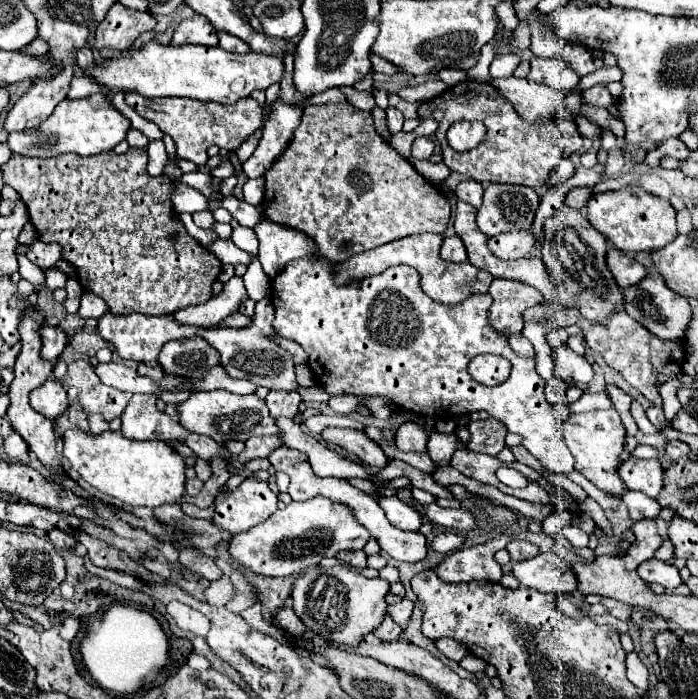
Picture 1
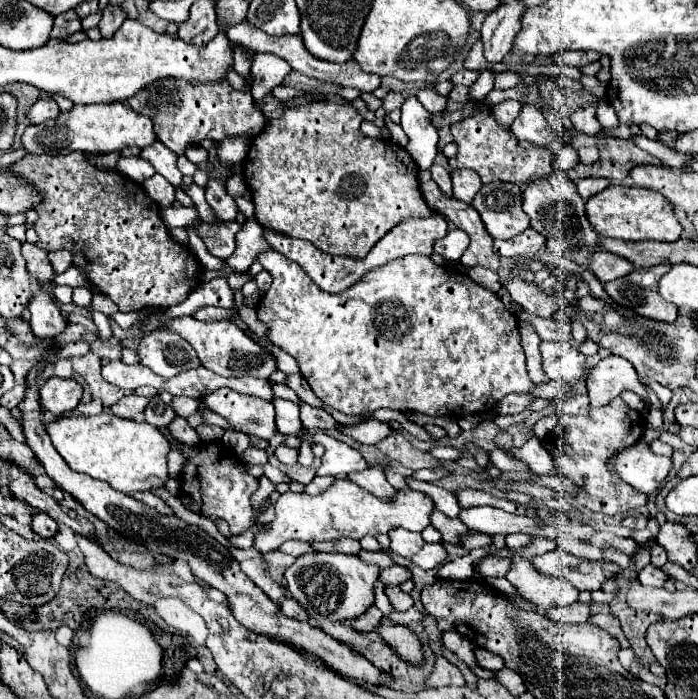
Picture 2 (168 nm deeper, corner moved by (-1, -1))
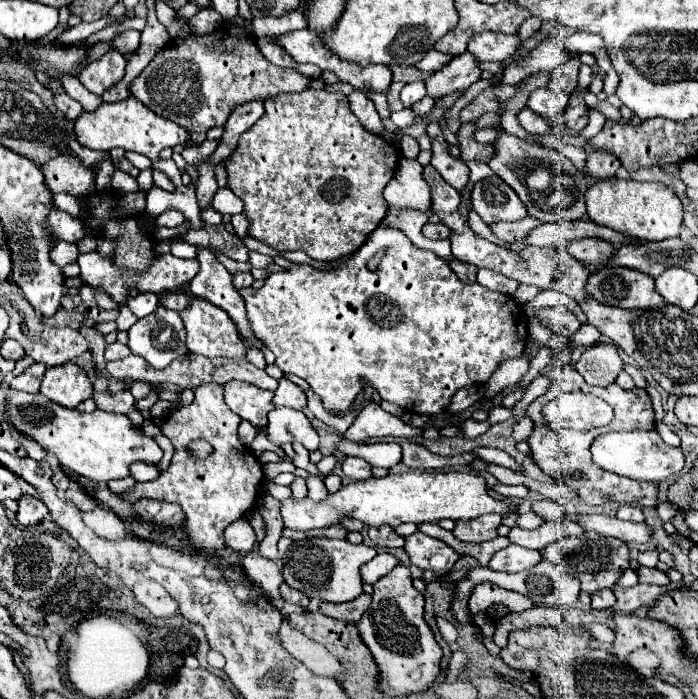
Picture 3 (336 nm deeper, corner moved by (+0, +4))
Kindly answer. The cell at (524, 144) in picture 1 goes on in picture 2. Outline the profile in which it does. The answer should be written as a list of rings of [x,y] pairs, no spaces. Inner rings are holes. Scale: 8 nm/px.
[[[491,109],[467,117],[459,123],[451,125],[451,133],[459,151],[455,157],[449,159],[451,169],[473,169],[479,173],[483,183],[491,181],[509,181],[517,185],[525,185],[535,177],[547,177],[553,171],[553,153],[549,149],[521,149],[511,129],[497,125]]]

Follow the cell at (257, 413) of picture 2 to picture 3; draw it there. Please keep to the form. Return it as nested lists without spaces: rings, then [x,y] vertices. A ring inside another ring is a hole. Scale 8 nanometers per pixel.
[[[228,382],[224,384],[224,400],[232,412],[236,412],[242,420],[248,420],[252,426],[262,428],[268,424],[266,414],[272,406],[272,392],[260,390],[246,382]]]

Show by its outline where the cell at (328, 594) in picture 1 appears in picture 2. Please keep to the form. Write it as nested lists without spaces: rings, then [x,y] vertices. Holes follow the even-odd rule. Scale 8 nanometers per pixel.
[[[305,553],[297,557],[297,561],[285,571],[287,589],[293,599],[299,601],[301,607],[315,621],[347,621],[359,617],[373,605],[373,583],[379,577],[379,567],[373,563],[365,563],[361,557],[345,555],[345,553]]]

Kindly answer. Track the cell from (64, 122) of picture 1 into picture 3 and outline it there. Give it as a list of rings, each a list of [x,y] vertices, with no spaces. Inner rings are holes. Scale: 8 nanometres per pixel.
[[[126,98],[122,102],[114,102],[114,104],[102,104],[96,112],[82,112],[76,120],[74,120],[74,128],[72,132],[76,134],[78,142],[82,146],[88,146],[92,150],[112,150],[112,148],[124,148],[124,150],[132,150],[138,154],[148,156],[152,162],[160,160],[160,150],[162,148],[174,148],[182,142],[186,142],[190,138],[190,134],[180,128],[178,124],[156,116],[154,112],[150,112],[144,104],[140,104],[136,98]]]

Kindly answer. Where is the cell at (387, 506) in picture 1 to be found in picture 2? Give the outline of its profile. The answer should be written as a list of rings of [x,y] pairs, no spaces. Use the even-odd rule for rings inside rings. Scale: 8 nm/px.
[[[367,467],[363,471],[357,471],[357,473],[349,473],[347,479],[351,479],[353,483],[357,483],[359,487],[371,491],[373,495],[377,497],[391,497],[395,493],[395,489],[387,483],[385,479],[385,473],[379,469],[379,467]]]

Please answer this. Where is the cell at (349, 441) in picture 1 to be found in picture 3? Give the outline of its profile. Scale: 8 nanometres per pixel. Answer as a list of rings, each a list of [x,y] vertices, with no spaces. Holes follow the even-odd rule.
[[[280,378],[272,404],[274,404],[274,408],[286,406],[286,408],[294,408],[294,410],[304,410],[306,408],[306,394],[288,378]]]

